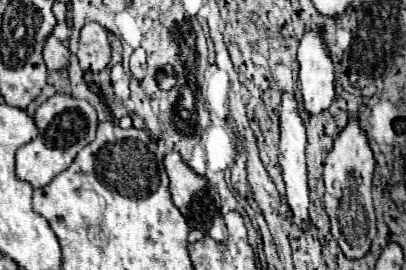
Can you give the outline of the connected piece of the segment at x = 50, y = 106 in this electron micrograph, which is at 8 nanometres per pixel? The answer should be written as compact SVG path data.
M53 95L37 109L33 119L37 125L37 139L17 151L17 177L27 181L31 187L43 187L65 171L75 155L95 139L97 115L87 101L73 99L69 95Z

